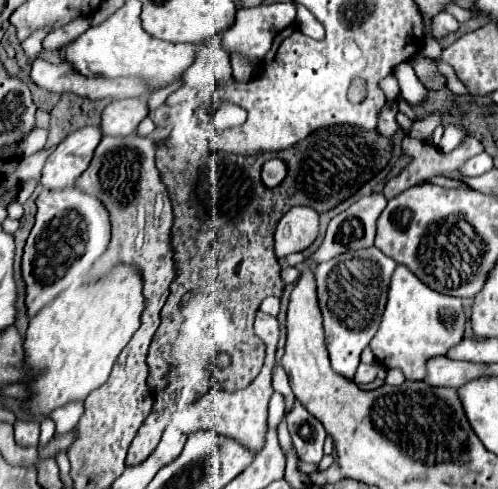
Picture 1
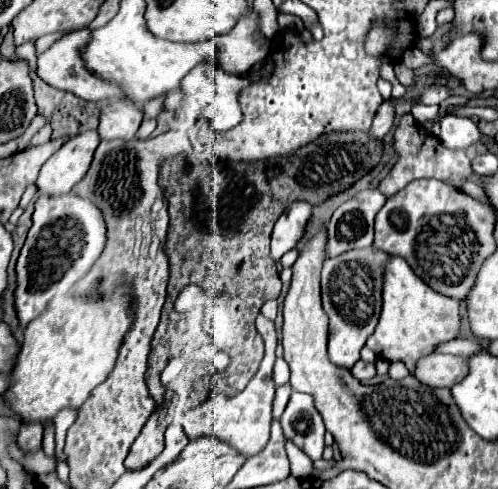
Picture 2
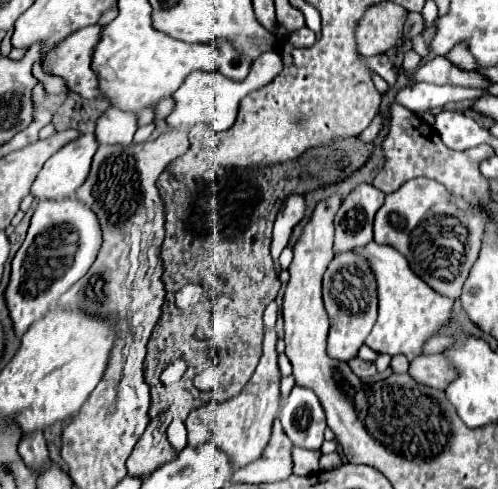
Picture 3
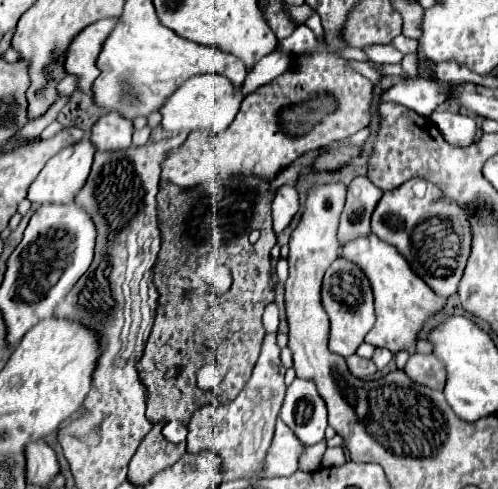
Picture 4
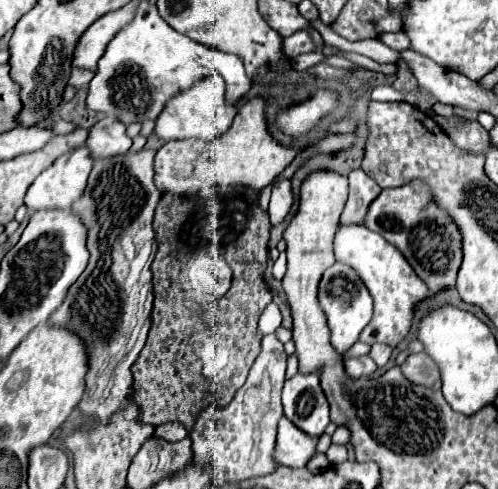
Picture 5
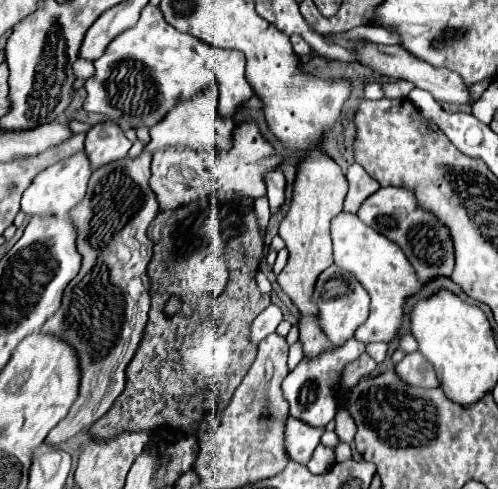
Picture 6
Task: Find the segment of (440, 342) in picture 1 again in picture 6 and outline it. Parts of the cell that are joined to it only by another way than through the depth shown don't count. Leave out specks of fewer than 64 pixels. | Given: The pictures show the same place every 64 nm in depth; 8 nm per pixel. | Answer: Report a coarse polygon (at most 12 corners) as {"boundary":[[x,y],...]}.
{"boundary":[[340,212],[334,264],[372,298],[356,330],[392,342],[408,296],[422,288],[398,244]]}

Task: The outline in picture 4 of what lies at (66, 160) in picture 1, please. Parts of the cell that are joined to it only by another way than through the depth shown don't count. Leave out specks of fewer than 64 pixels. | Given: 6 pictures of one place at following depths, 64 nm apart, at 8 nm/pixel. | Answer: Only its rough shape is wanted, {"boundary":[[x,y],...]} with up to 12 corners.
{"boundary":[[90,138],[52,156],[28,188],[34,204],[68,204],[86,184]]}

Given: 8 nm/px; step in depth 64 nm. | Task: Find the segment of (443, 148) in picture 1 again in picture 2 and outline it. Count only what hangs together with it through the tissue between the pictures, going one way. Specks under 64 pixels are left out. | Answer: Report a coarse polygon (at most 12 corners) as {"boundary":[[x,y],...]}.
{"boundary":[[444,116],[440,142],[468,148],[482,138],[470,118]]}

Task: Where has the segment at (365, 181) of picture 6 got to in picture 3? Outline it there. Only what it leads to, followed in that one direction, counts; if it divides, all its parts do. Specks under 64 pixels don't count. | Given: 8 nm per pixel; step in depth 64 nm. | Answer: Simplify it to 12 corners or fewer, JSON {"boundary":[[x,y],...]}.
{"boundary":[[370,184],[350,192],[334,218],[336,254],[372,240],[384,194]]}

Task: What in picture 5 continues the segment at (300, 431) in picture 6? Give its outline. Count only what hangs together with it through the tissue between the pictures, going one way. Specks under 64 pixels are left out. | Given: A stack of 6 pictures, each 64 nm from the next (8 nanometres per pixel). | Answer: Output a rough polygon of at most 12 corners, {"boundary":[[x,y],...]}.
{"boundary":[[288,418],[278,422],[276,466],[304,468],[316,440]]}

